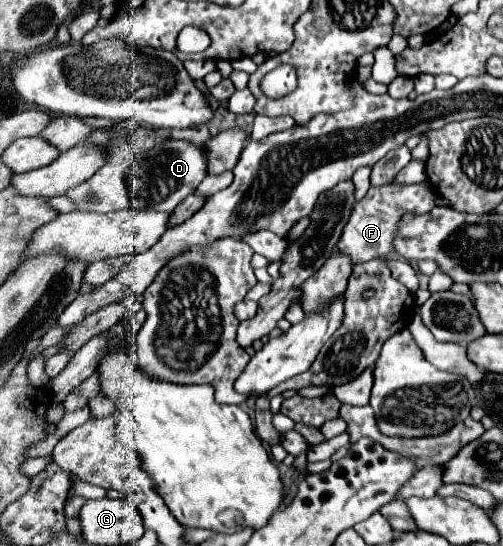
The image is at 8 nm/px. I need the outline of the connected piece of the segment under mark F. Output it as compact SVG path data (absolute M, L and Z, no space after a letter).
M417 183L411 187L371 187L367 197L353 207L351 219L343 229L339 239L339 253L351 257L351 263L365 263L375 257L387 257L395 253L393 239L397 237L397 225L405 213L423 215L435 207L435 191L427 183Z

